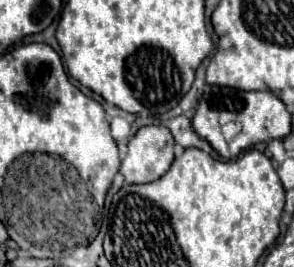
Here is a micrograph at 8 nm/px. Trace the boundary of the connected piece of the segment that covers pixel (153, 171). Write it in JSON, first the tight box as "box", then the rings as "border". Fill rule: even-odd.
{"box":[120,127,174,183],"border":[[[142,127],[128,143],[128,153],[120,165],[120,173],[126,183],[150,183],[162,177],[174,161],[174,139],[166,127]]]}

